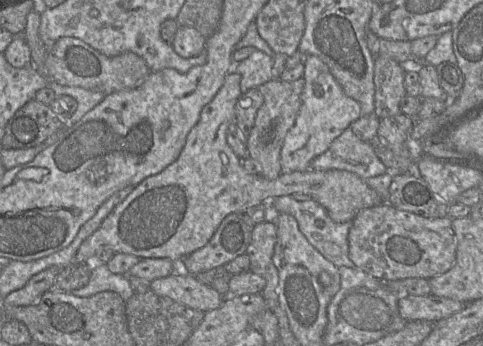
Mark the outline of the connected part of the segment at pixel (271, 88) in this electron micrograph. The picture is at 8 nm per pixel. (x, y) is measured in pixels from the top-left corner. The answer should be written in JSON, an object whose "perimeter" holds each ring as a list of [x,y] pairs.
{"perimeter":[[[274,78],[259,87],[255,87],[263,95],[264,101],[257,111],[255,123],[246,140],[246,145],[248,155],[260,163],[261,176],[266,179],[276,179],[282,173],[280,152],[286,134],[294,125],[301,107],[301,94],[304,83],[303,78],[296,81],[283,81],[280,78]]]}

